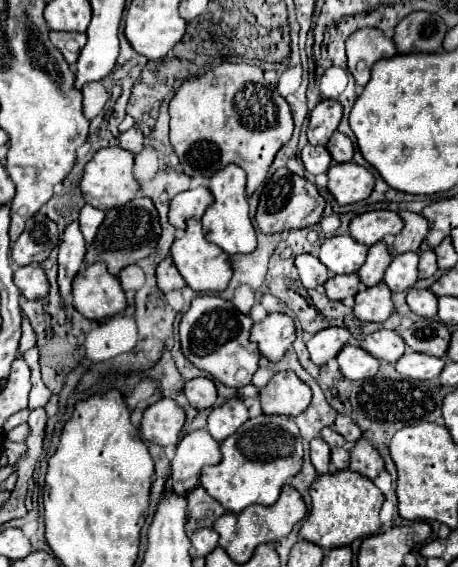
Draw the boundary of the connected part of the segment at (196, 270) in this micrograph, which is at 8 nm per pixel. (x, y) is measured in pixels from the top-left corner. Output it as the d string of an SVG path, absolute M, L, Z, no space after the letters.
M188 219L186 221L186 231L180 239L176 239L172 243L172 257L174 257L174 263L180 271L180 275L184 277L186 285L192 287L196 293L220 293L228 287L228 281L232 277L232 267L230 267L230 257L218 247L218 245L212 245L210 241L206 241L204 233L202 233L202 225L198 219Z

